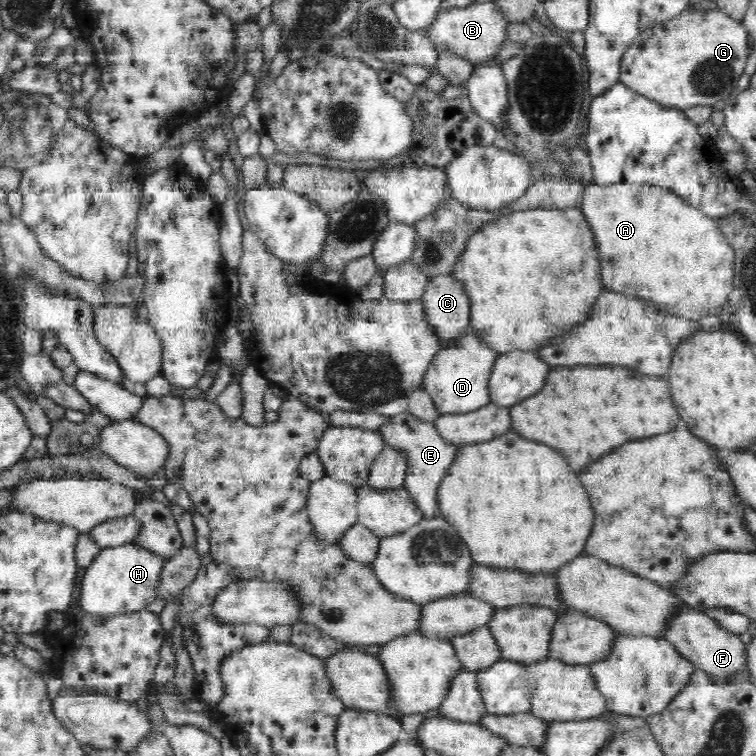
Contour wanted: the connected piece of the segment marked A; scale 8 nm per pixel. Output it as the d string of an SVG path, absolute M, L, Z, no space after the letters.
M591 184L584 190L581 208L594 229L602 255L601 273L606 290L652 300L652 304L660 304L660 308L668 308L676 316L692 316L692 320L719 316L732 292L736 252L718 222L675 193L652 185Z

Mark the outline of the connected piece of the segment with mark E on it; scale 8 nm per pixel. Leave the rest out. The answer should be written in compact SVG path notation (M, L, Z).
M409 412L393 416L393 421L381 428L385 442L396 448L403 448L408 453L409 462L405 488L409 490L414 504L423 516L432 518L441 514L438 488L442 479L448 474L456 455L461 451L458 444L448 442L432 423L425 423Z

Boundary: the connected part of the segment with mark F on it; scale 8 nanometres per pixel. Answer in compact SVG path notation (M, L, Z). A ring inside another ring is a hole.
M684 608L679 612L677 619L673 620L671 629L665 634L665 638L686 660L691 661L696 670L708 674L717 686L728 686L740 676L749 676L748 645L742 642L740 635L726 630L705 612Z

